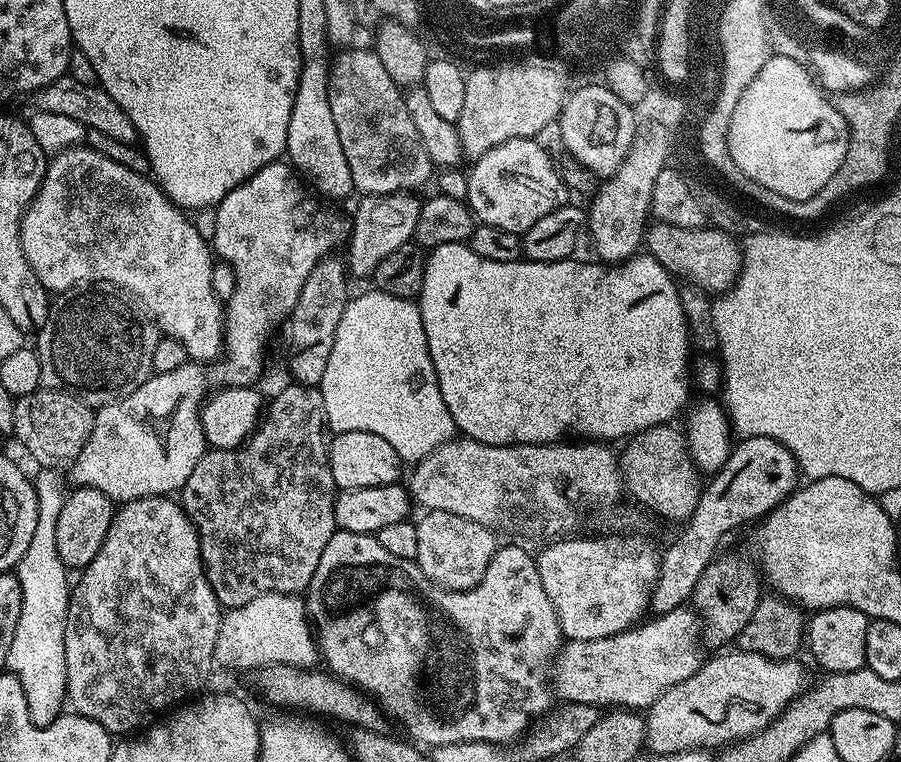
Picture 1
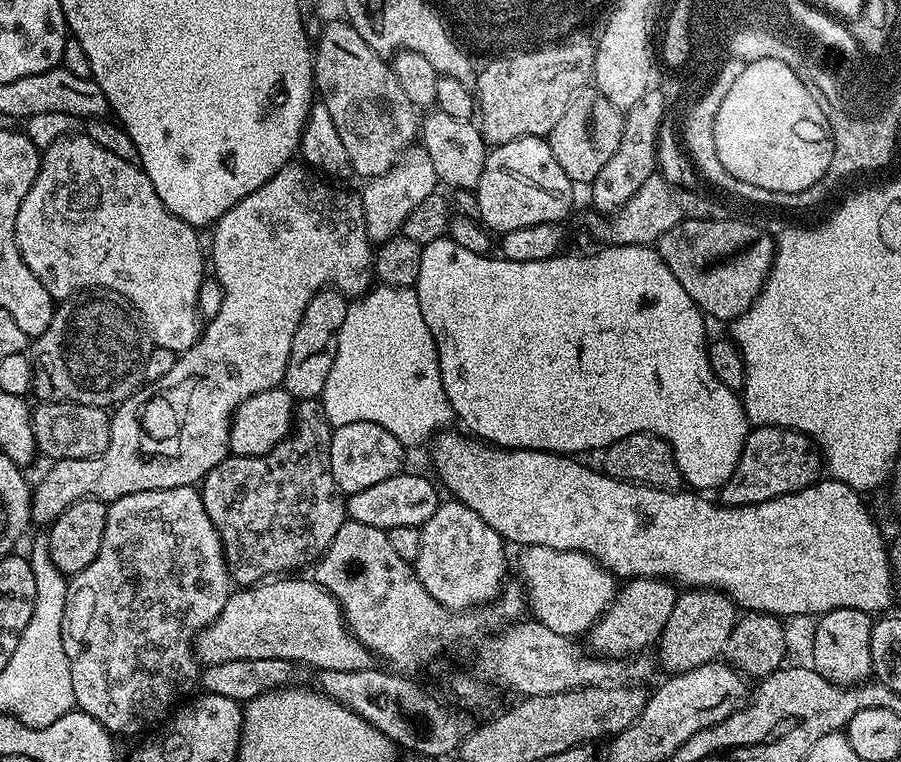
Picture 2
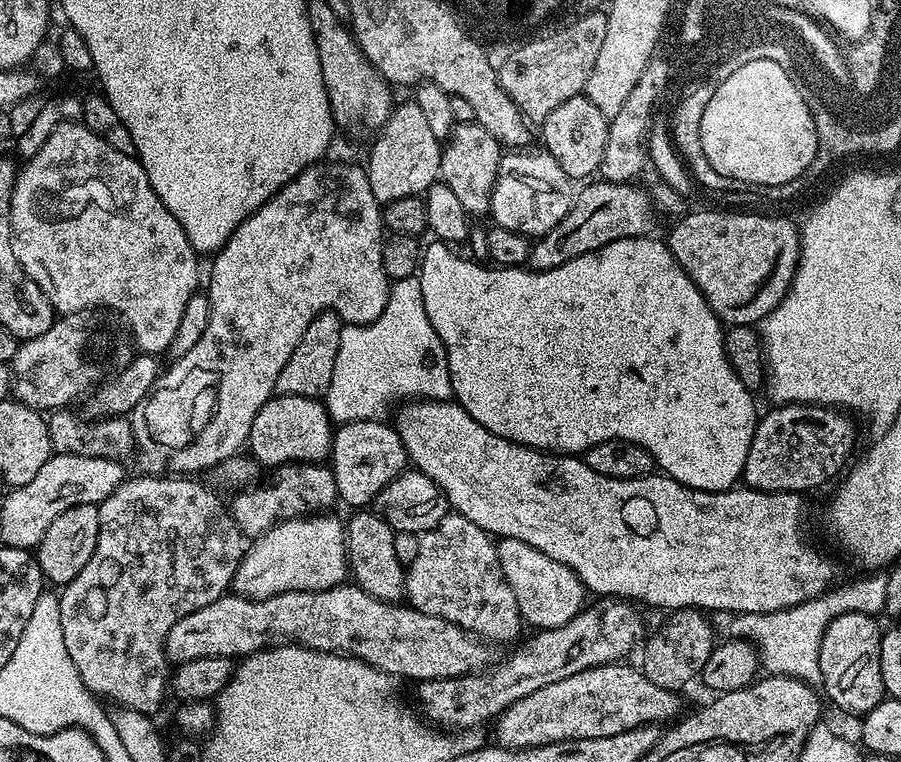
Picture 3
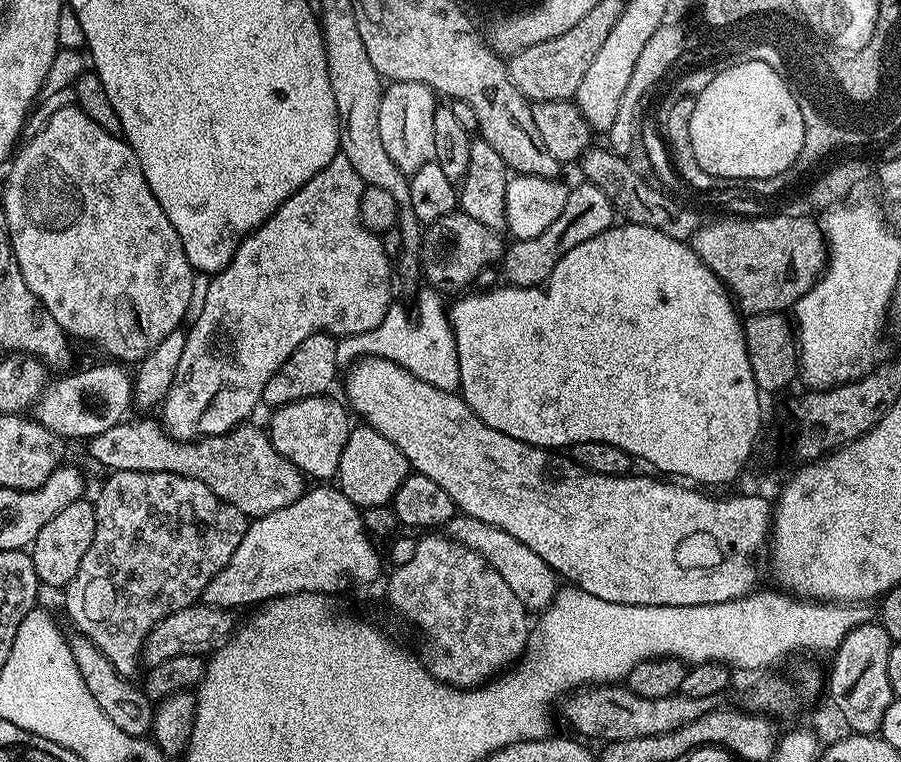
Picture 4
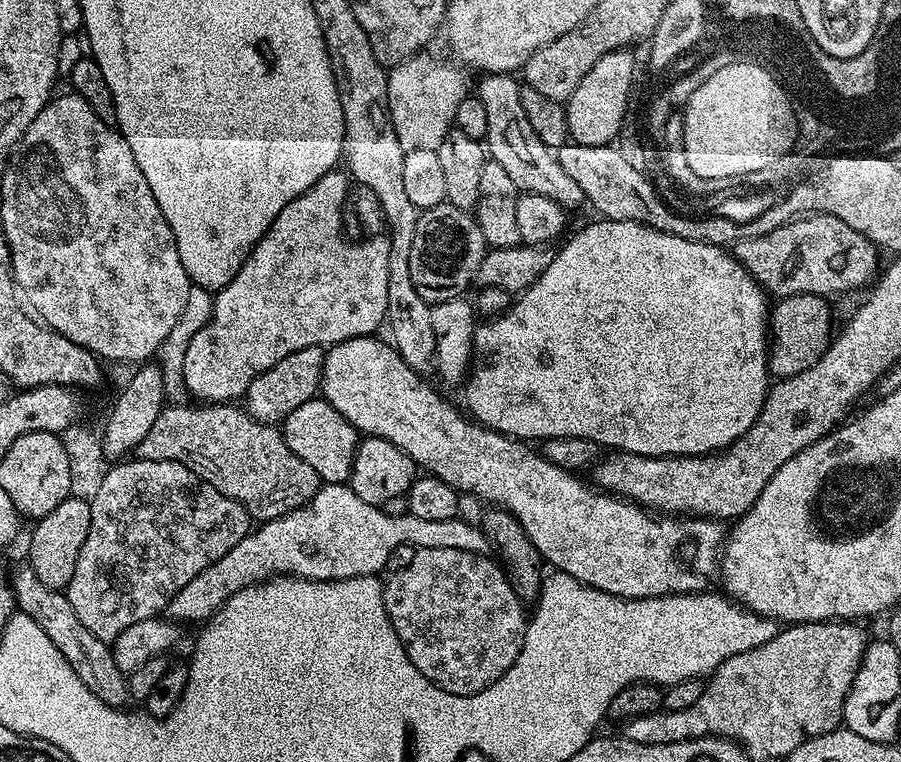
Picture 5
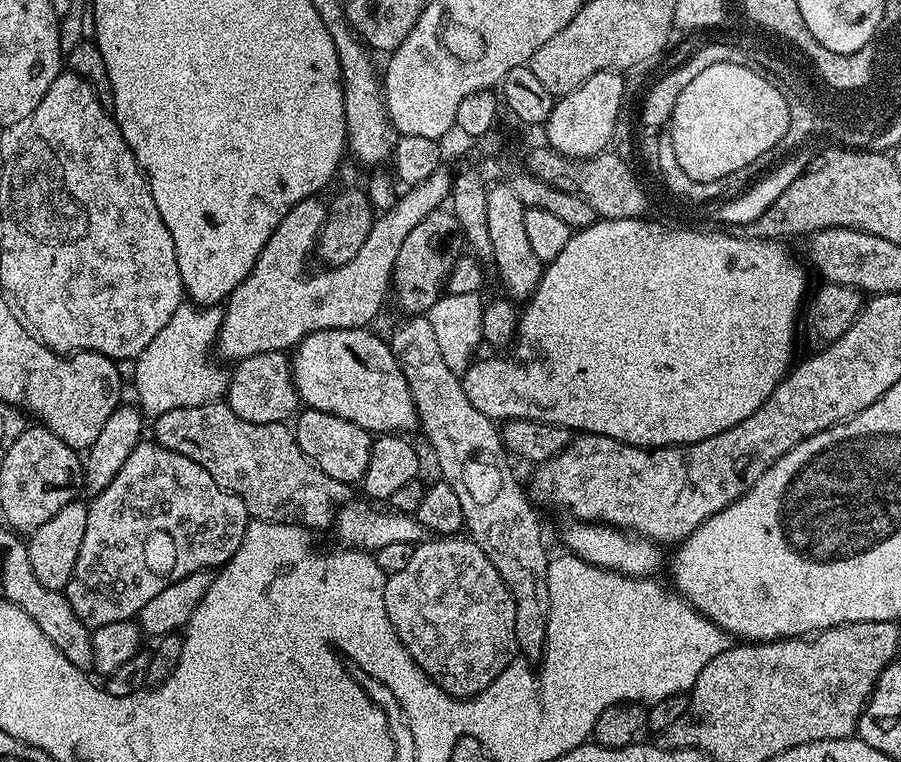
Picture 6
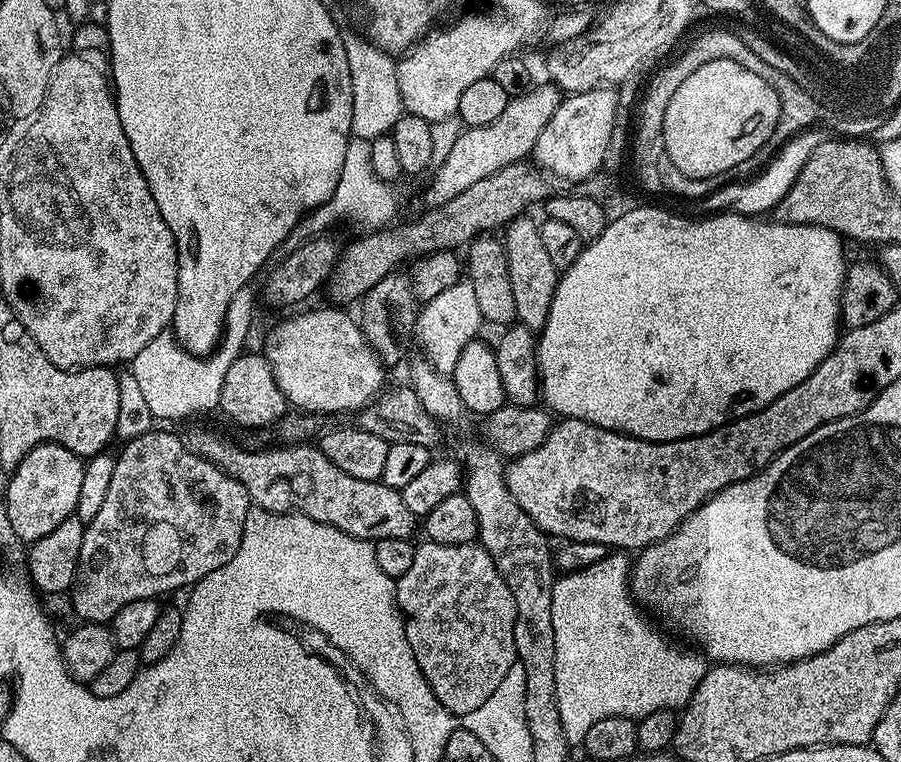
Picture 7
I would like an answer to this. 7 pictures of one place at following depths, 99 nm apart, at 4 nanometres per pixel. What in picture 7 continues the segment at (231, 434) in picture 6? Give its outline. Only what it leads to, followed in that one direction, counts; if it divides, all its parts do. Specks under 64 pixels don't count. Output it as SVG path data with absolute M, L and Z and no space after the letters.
M204 426L194 427L188 436L186 435L186 443L193 452L218 465L220 469L240 482L246 488L251 503L268 512L300 512L303 516L334 526L354 538L373 542L382 538L409 538L415 528L417 531L418 518L410 514L406 502L402 502L399 488L391 488L380 483L379 480L353 478L352 475L346 474L346 470L338 470L338 466L334 466L334 462L330 462L330 458L326 458L326 454L322 454L322 450L315 443L281 443L278 445L280 448L274 446L250 450L226 435L216 430L208 430Z

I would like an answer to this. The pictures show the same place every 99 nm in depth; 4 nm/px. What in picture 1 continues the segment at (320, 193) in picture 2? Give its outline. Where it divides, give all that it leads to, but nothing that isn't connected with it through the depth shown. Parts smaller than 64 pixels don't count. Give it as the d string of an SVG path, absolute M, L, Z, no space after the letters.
M277 162L274 164L267 164L266 166L262 166L262 170L258 170L256 173L252 175L252 177L249 178L246 182L242 182L239 184L237 188L234 190L230 190L230 194L226 194L226 198L222 198L219 202L219 204L215 205L215 212L217 214L217 226L215 227L214 236L212 240L210 241L211 247L214 249L215 255L219 257L223 263L230 265L232 269L234 270L234 278L236 279L236 289L234 290L234 294L228 299L226 302L226 319L224 321L224 352L226 355L223 357L222 362L189 362L186 364L183 364L182 366L178 366L178 370L170 370L169 372L158 372L151 376L149 376L148 380L146 382L142 382L142 386L138 386L138 390L134 390L134 394L130 394L126 398L122 398L121 400L115 400L112 404L105 404L103 407L99 409L95 413L95 424L93 426L93 432L90 434L89 441L86 442L86 446L84 446L81 450L81 453L78 454L77 458L73 463L70 465L70 472L72 472L72 480L71 483L76 486L83 486L86 488L93 488L94 490L102 490L102 494L106 494L108 497L110 497L113 502L127 502L130 500L137 500L138 498L142 498L143 496L166 496L169 494L176 494L179 493L180 489L183 488L184 483L186 482L186 478L190 478L190 473L194 470L194 466L198 466L198 462L202 457L204 457L205 451L206 451L206 441L204 438L204 427L202 426L202 422L200 421L200 410L201 407L206 399L206 397L211 393L213 390L219 390L225 386L231 386L234 388L247 388L249 386L255 385L257 382L256 379L260 376L260 371L264 368L264 347L268 344L268 331L271 330L272 327L275 326L276 323L279 322L280 319L283 321L285 317L291 313L292 307L296 305L298 302L298 294L302 290L303 284L306 283L306 278L310 278L310 270L314 270L314 266L318 266L318 262L322 259L325 259L329 255L328 252L331 250L331 248L336 248L339 246L347 245L348 243L348 237L350 235L350 220L349 217L346 215L343 216L340 212L335 212L332 208L327 208L324 204L319 204L317 197L313 195L311 191L310 193L307 192L306 189L304 189L304 186L306 187L305 181L301 179L299 175L294 171L294 168L291 163L288 162Z

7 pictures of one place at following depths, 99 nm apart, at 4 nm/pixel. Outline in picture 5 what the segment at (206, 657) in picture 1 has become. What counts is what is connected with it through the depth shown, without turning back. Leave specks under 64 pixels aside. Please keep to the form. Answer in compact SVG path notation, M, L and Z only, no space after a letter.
M128 458L113 463L90 503L90 534L86 534L82 554L78 554L78 566L74 566L74 578L70 578L66 595L70 606L74 606L74 614L82 618L82 626L109 642L122 634L126 626L151 616L159 617L190 578L198 578L206 566L234 550L250 531L250 517L243 506L224 497L194 470L174 461Z

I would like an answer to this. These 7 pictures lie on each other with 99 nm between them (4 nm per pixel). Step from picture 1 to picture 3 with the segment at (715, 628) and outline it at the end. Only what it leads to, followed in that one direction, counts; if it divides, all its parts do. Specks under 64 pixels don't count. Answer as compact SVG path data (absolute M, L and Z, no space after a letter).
M681 608L669 616L672 617L652 637L649 635L639 645L638 667L654 686L680 692L691 680L699 677L702 666L706 666L706 658L710 658L714 647L714 624L703 611L694 608Z

